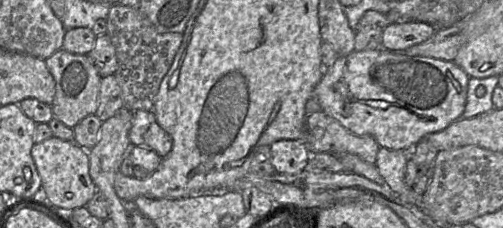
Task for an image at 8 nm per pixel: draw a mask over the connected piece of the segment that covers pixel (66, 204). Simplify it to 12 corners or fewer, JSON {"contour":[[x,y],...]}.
{"contour":[[55,136],[31,155],[41,196],[67,210],[97,188],[88,152]]}

